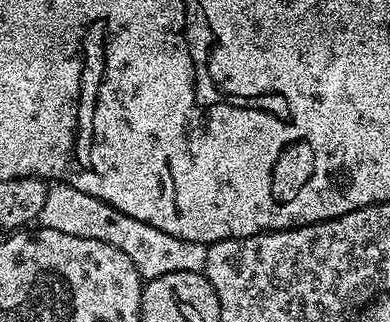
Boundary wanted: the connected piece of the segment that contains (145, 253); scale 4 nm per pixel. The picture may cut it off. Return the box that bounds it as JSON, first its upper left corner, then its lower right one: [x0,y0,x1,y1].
[37,182,207,282]

